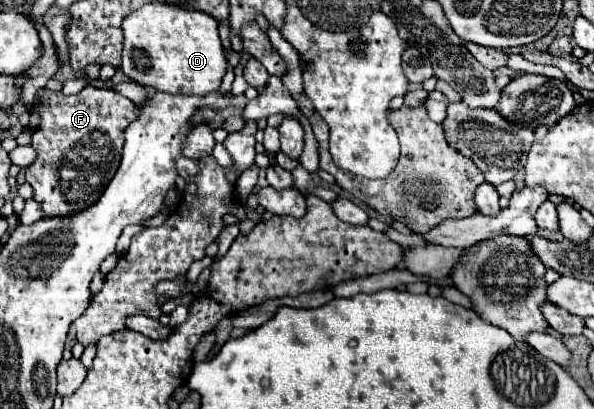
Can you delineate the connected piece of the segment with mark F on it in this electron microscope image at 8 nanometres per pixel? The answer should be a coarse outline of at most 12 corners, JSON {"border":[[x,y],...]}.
{"border":[[45,90],[25,176],[45,218],[95,204],[141,108]]}

